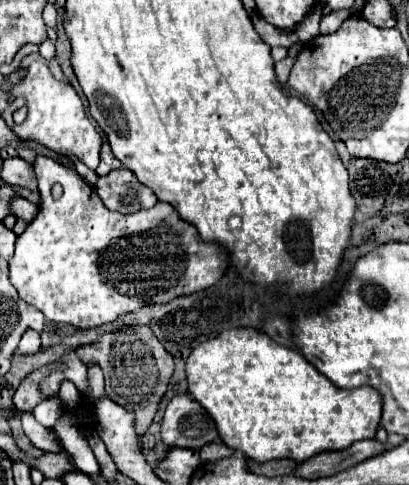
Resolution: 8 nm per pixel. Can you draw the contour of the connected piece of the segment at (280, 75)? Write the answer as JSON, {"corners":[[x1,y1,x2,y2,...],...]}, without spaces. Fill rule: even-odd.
{"corners":[[287,56,283,60,275,63,275,73,280,85,284,86,286,84,293,64,295,64,295,58,293,56]]}

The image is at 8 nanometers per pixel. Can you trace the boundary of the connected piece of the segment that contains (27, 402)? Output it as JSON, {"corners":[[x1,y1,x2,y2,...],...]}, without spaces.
{"corners":[[49,366,33,370,17,388,13,396,13,404,16,410,20,412,30,412,35,408,35,404,39,404,41,400,45,400,45,396,39,392,39,382,49,374]]}

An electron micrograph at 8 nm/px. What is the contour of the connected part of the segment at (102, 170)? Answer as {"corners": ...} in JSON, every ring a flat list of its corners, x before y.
{"corners":[[103,142,103,148,101,148,101,164,97,166,97,174,99,176,107,176,111,170,117,170,117,168,121,168,121,162,113,156,109,142]]}

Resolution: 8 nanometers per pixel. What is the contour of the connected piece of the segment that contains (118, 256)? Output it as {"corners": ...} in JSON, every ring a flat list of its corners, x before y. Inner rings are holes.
{"corners":[[41,154,37,156,33,168,43,204,39,216,21,236,17,236,15,254,9,260,9,278,19,296,43,312,43,316,51,322,71,324,75,328,95,328,105,322,113,322,117,316,133,312,143,304,165,304,173,298,209,288,221,280,231,264,227,248,203,240,197,228,187,224,167,202,157,202,153,208,139,210,131,216,107,212,97,192,77,172,67,170,57,160],[53,184,63,186,63,196,57,200,51,194]]}

